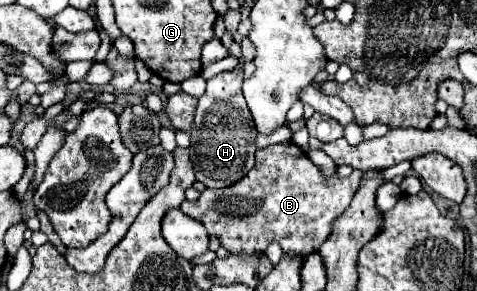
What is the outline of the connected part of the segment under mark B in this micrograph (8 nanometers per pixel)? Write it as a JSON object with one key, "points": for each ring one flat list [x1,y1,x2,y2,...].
{"points":[[281,142,281,144,271,144,263,150,255,152,257,160,255,166,249,170,247,176,243,176,237,184,231,184,229,188,221,190,211,190,205,188,201,196,195,202,185,200,181,204,181,210,189,214,195,220,201,220,203,226,211,236,217,236,221,246,229,250,231,254,237,252,263,252,271,242,279,242,283,252,289,254,301,254,307,256,311,252,317,252,319,246,323,244,325,238,329,238,333,220,341,216,341,212,349,206,353,200,361,172,355,170,351,176,341,178,339,174,333,174,331,178,325,178,321,170,311,162,311,158,293,142]]}

